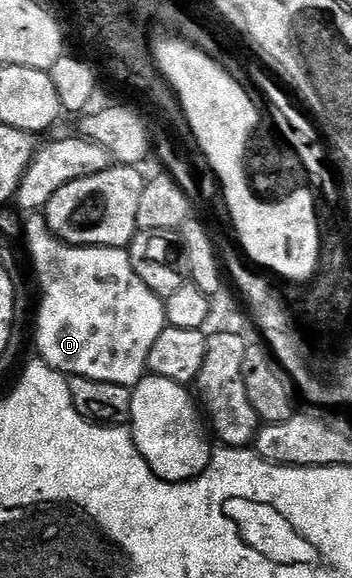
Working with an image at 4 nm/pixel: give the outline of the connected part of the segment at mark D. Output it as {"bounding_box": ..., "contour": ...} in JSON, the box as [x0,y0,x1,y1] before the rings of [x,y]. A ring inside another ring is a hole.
{"bounding_box":[24,214,168,389],"contour":[[[30,214],[24,220],[24,244],[30,247],[30,260],[34,263],[34,272],[38,275],[38,284],[42,287],[42,305],[38,308],[38,352],[43,364],[50,368],[55,368],[57,372],[65,374],[67,377],[83,376],[92,378],[96,382],[116,382],[116,386],[124,386],[133,389],[135,384],[140,383],[143,376],[147,375],[146,363],[148,354],[152,351],[156,338],[168,326],[166,322],[166,306],[163,297],[156,295],[148,286],[144,286],[144,281],[136,270],[132,270],[130,253],[126,248],[78,248],[74,244],[66,244],[58,237],[52,235],[46,226],[45,215]]]}

